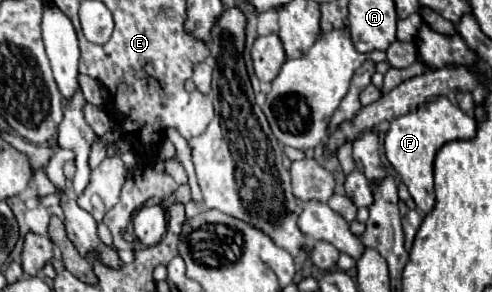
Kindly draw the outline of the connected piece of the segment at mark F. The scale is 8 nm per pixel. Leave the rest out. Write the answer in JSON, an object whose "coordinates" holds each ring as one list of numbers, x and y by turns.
{"coordinates":[[440,95,432,103,420,107,418,111,406,113,390,123,384,139,386,157,408,187,416,207,422,213,432,213,434,209,434,159,436,153,450,141,470,141,476,137,476,121,468,117,458,105,452,105,446,95]]}

